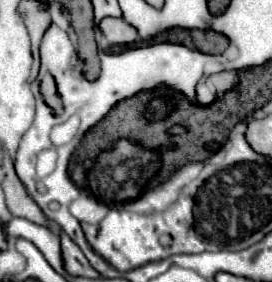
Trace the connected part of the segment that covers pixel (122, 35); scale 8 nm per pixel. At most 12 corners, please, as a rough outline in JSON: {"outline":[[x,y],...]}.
{"outline":[[103,18],[99,28],[111,44],[139,40],[135,28],[121,18]]}

